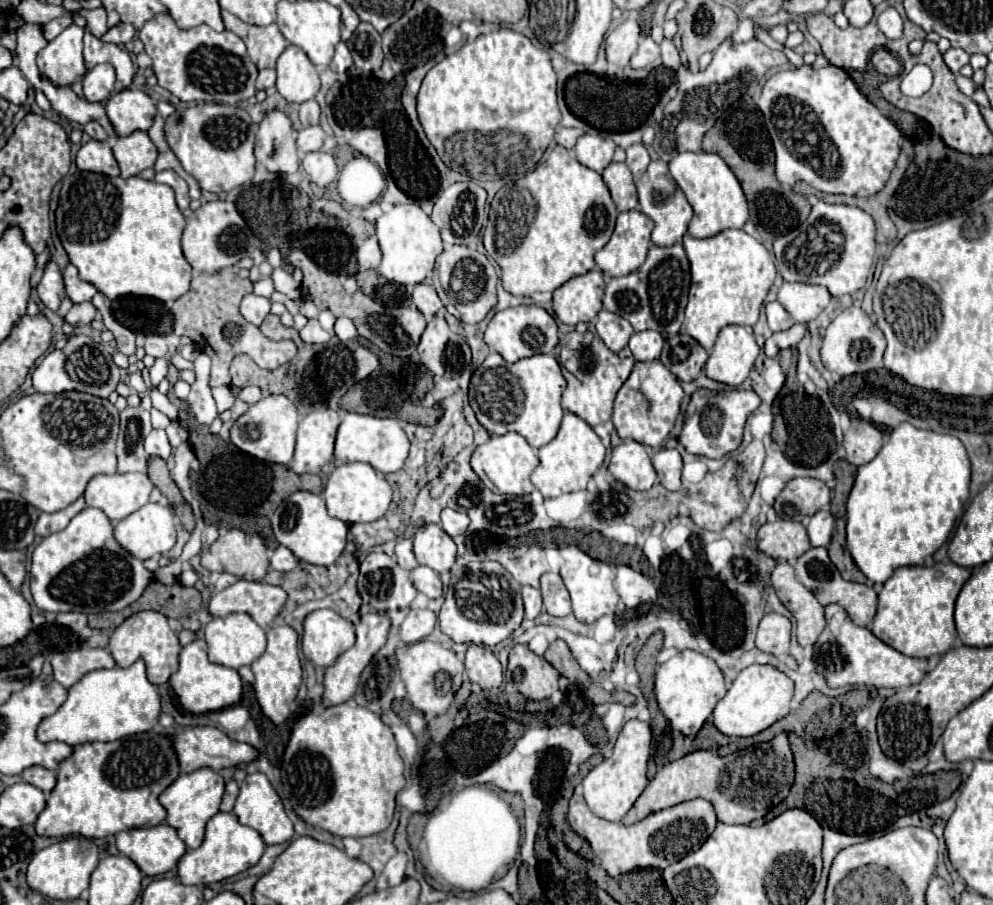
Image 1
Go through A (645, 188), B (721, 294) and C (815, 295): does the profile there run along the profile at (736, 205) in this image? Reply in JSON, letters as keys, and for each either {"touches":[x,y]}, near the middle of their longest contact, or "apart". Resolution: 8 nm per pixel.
{"A":{"touches":[679,187]},"B":{"touches":[705,238]},"C":"apart"}

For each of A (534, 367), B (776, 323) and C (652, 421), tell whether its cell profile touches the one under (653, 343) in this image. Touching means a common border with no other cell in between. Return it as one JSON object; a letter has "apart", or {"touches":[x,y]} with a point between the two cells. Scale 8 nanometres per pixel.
{"A":"apart","B":"apart","C":{"touches":[648,360]}}

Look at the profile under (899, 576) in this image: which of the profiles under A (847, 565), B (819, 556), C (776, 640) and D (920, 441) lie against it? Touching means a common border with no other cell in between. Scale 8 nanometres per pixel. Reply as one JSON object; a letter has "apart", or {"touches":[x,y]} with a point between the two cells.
{"A":"apart","B":{"touches":[875,611]},"C":"apart","D":{"touches":[900,567]}}

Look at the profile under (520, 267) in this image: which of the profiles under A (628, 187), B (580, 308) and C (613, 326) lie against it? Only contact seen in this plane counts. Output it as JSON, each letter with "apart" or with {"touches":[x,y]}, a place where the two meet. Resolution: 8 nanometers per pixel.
{"A":{"touches":[609,193]},"B":{"touches":[571,278]},"C":"apart"}

